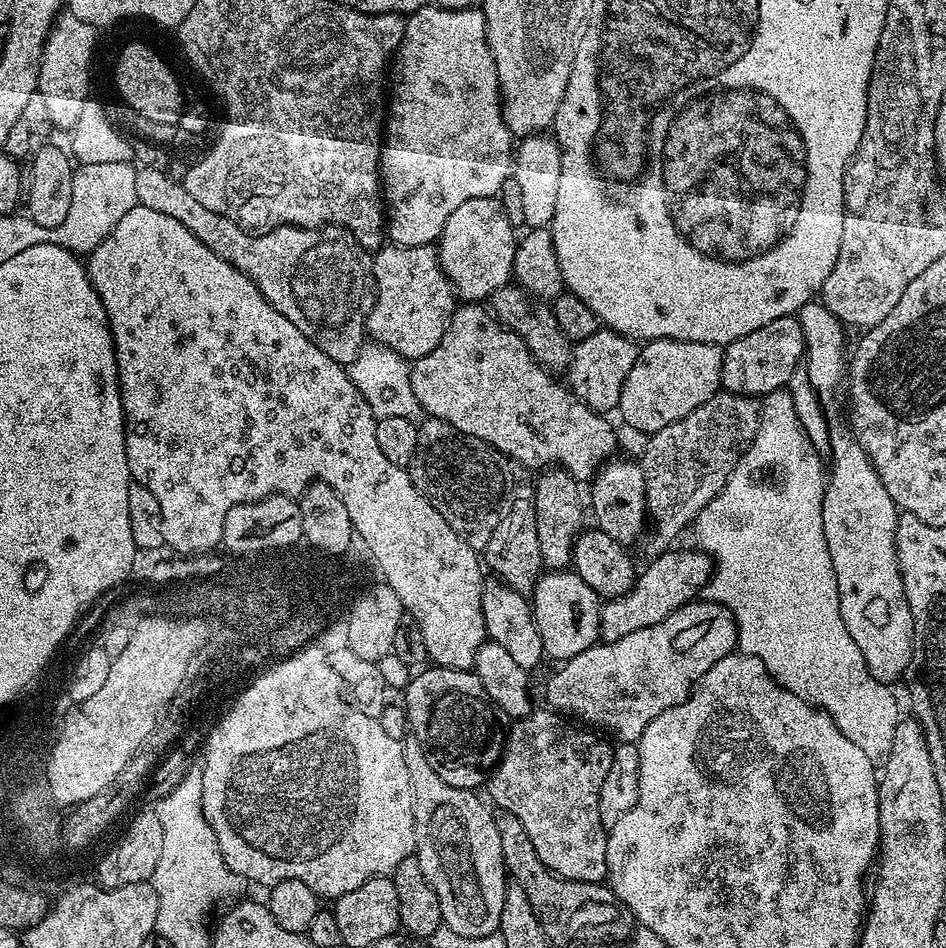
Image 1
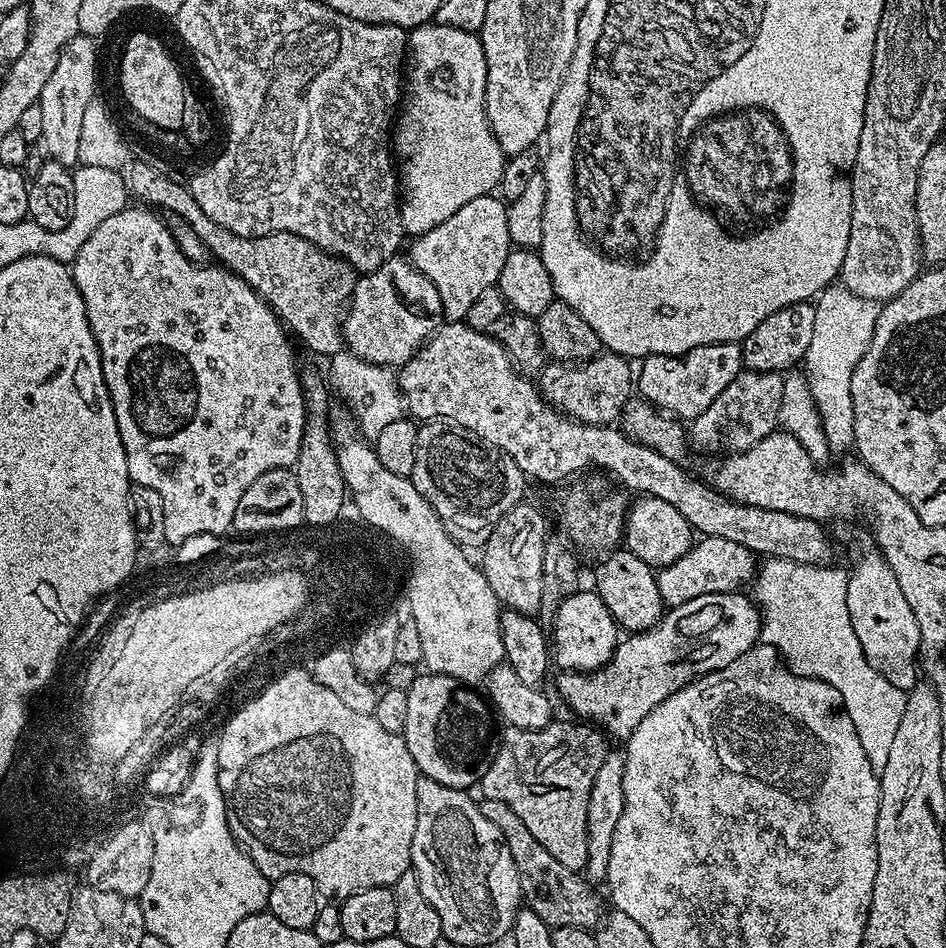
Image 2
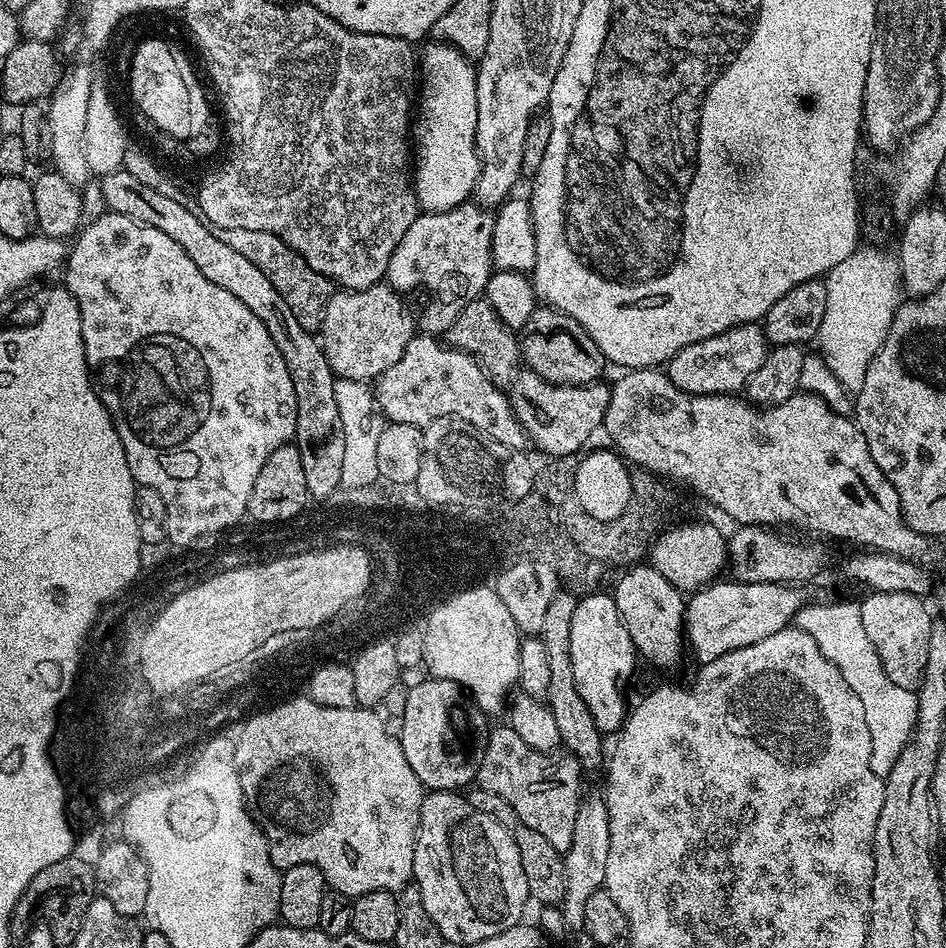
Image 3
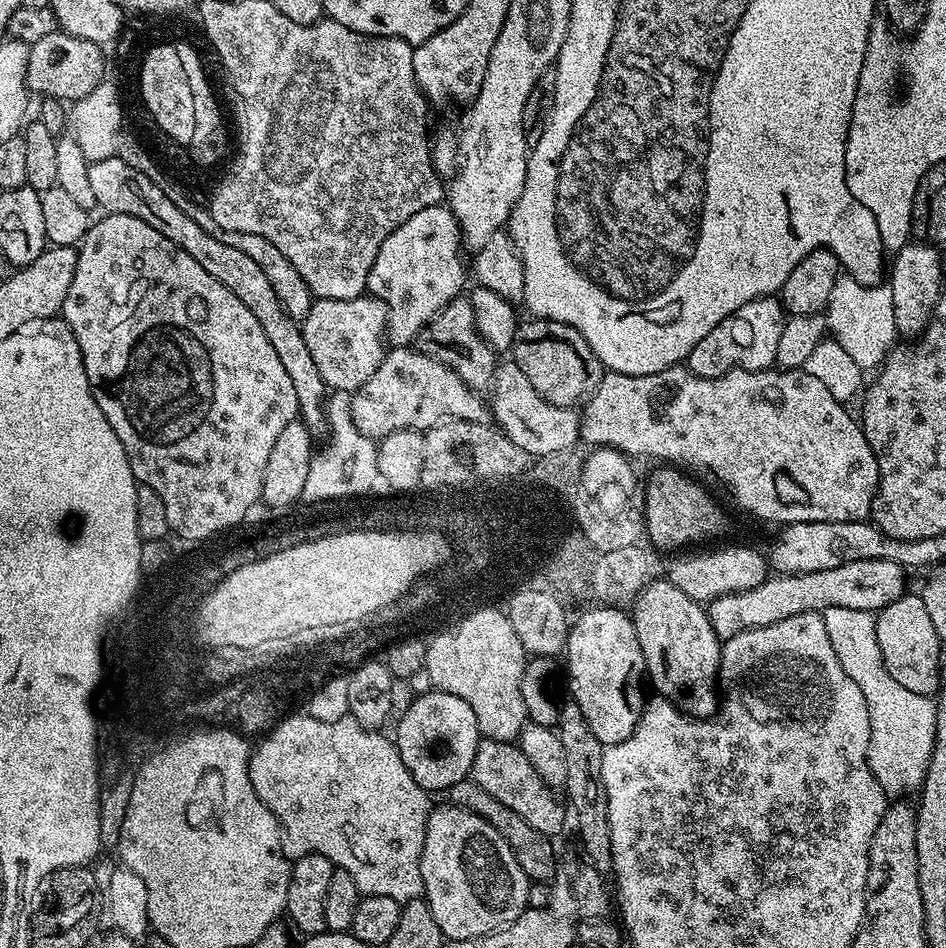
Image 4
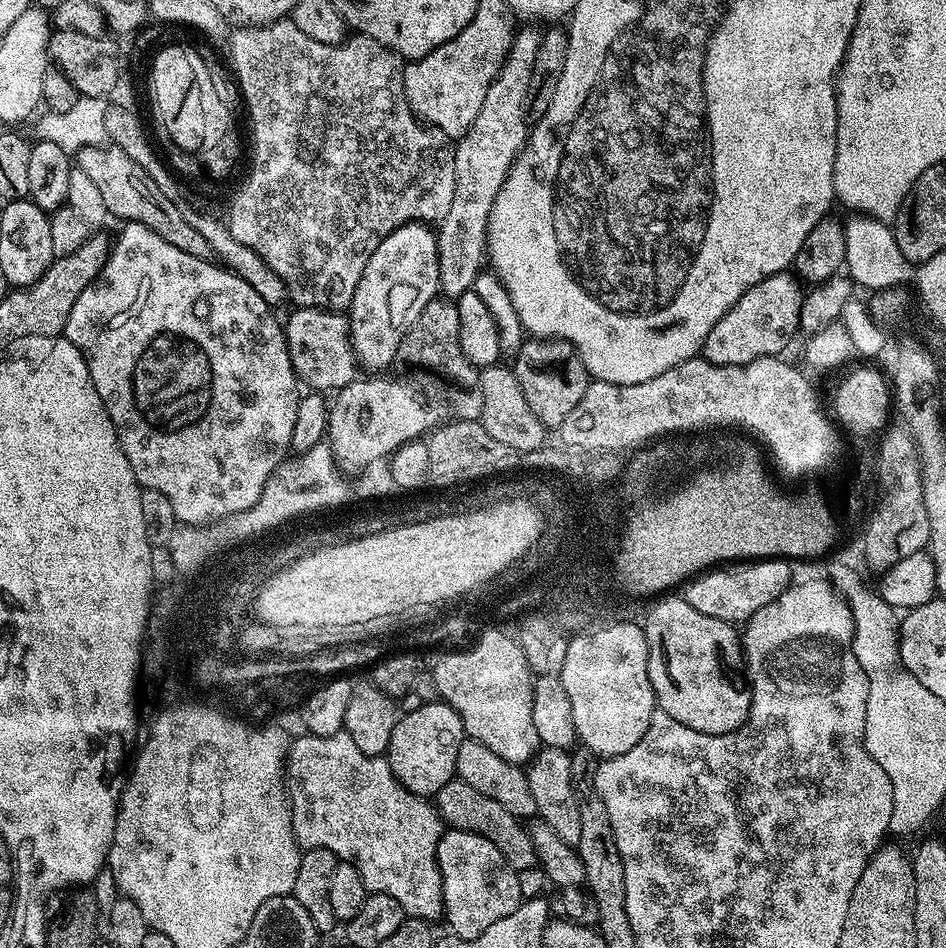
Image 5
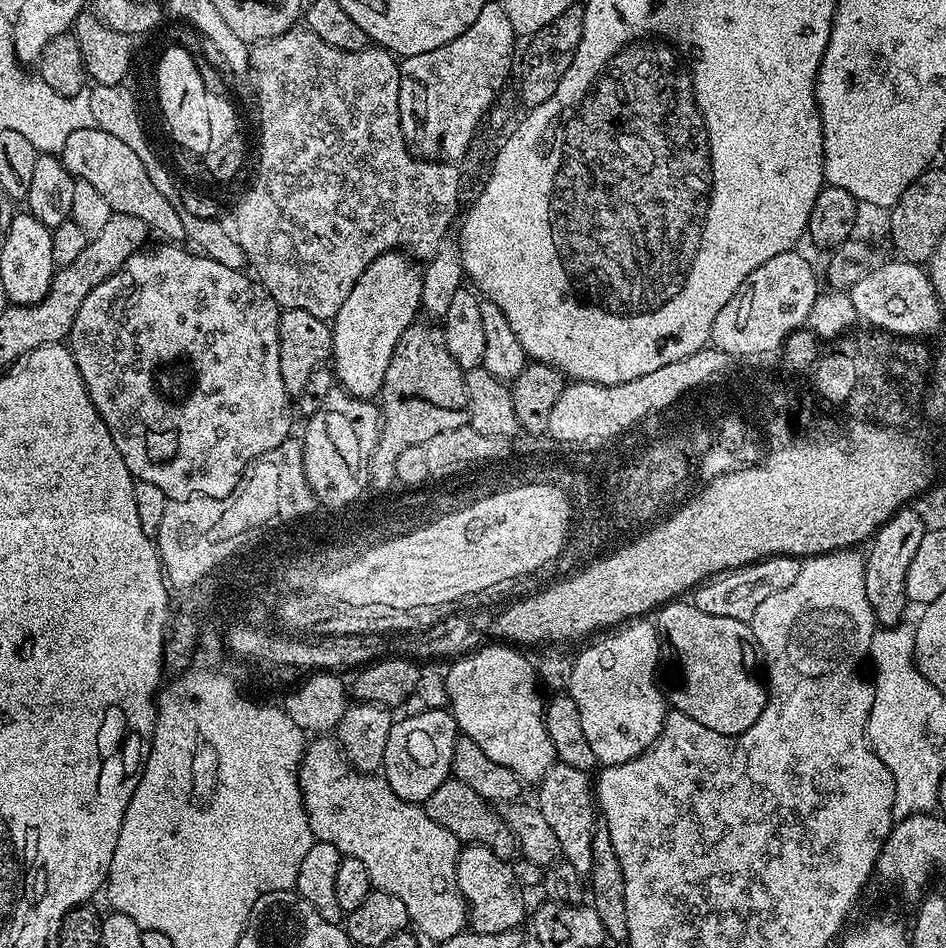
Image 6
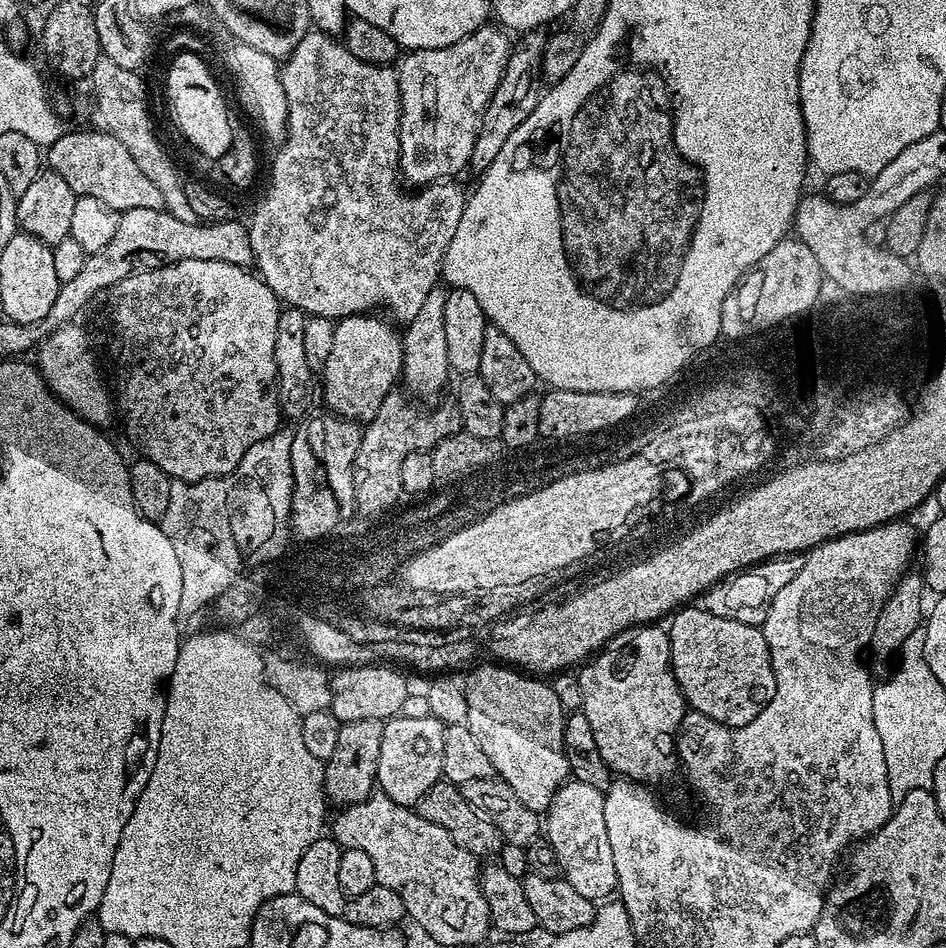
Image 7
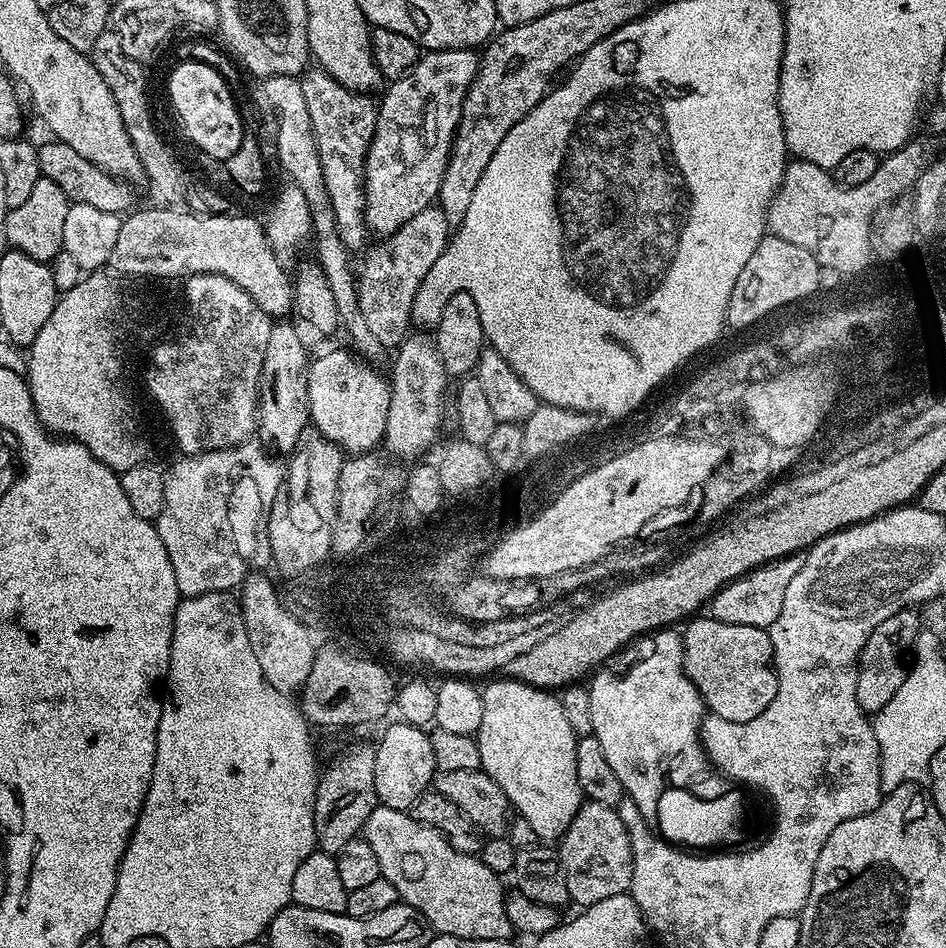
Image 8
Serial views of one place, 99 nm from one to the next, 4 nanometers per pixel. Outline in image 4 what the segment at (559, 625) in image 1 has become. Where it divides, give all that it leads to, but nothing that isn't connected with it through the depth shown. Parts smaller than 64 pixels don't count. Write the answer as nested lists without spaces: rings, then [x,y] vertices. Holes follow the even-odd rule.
[[[613,607],[589,608],[581,611],[571,621],[568,631],[568,688],[572,691],[571,703],[582,710],[582,718],[586,718],[586,726],[590,726],[590,734],[598,738],[605,746],[617,744],[626,738],[638,726],[640,715],[646,703],[646,695],[640,689],[640,679],[645,679],[644,655],[642,646],[638,646],[638,634],[632,625],[632,617],[625,609]]]

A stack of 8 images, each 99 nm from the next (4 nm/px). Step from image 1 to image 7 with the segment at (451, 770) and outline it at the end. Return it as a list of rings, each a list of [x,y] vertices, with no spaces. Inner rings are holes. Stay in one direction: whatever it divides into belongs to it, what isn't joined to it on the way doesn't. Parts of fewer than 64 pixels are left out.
[[[393,716],[382,730],[382,750],[378,750],[376,782],[379,791],[394,802],[414,806],[434,782],[442,778],[442,734],[445,725],[438,718]]]

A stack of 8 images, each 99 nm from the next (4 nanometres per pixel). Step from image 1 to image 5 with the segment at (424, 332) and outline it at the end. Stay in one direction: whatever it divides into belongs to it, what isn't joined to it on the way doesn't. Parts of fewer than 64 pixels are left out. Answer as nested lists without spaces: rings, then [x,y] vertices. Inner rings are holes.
[[[293,307],[291,311],[282,327],[292,369],[297,377],[309,376],[314,383],[321,384],[316,386],[331,390],[345,388],[350,381],[357,379],[358,368],[354,363],[352,345],[348,342],[347,315],[330,312],[327,308]]]

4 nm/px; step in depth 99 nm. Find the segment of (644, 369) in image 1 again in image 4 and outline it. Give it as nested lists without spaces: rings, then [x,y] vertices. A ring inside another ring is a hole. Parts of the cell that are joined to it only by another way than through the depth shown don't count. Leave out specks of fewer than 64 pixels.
[[[759,296],[757,300],[746,302],[734,314],[722,318],[694,350],[690,350],[686,367],[694,376],[702,378],[718,378],[722,374],[732,372],[736,368],[763,372],[776,364],[778,342],[781,341],[786,313],[779,299],[772,296]]]

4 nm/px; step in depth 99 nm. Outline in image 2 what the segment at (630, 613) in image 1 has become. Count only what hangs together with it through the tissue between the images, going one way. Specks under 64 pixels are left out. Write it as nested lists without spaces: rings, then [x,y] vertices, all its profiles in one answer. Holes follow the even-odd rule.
[[[700,536],[693,548],[678,562],[659,569],[656,572],[658,594],[662,594],[668,608],[682,606],[682,602],[691,602],[694,598],[702,598],[702,594],[722,594],[737,591],[741,586],[753,579],[758,571],[758,557],[746,546],[738,546],[738,542],[729,542],[727,538]]]

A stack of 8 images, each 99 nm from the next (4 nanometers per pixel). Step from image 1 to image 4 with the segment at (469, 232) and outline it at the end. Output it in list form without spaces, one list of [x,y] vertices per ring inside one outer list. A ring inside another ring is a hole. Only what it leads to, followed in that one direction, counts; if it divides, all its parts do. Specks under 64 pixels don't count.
[[[447,206],[418,210],[397,227],[382,242],[370,268],[367,291],[388,307],[388,331],[386,340],[392,346],[408,346],[412,339],[419,337],[430,321],[448,305],[453,298],[461,295],[464,288],[464,272],[466,276],[466,256],[462,251],[460,227],[454,214]]]

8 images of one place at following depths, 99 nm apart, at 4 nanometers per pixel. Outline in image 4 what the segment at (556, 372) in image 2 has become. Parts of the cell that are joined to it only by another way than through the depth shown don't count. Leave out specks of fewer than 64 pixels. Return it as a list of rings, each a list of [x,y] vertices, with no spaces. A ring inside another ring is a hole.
[[[511,358],[497,363],[494,378],[490,389],[490,416],[495,427],[503,432],[504,436],[514,442],[514,446],[522,446],[529,457],[541,458],[567,453],[572,443],[580,440],[580,416],[571,408],[559,408],[534,390],[530,381]]]

